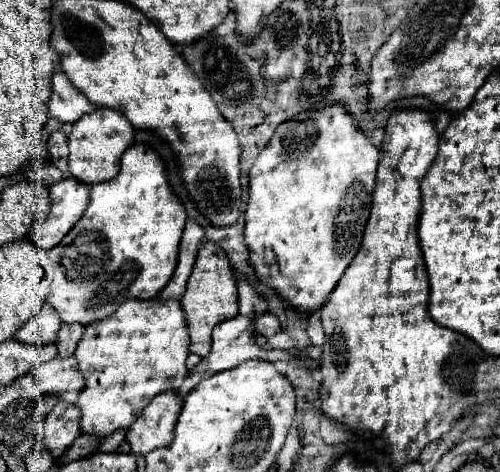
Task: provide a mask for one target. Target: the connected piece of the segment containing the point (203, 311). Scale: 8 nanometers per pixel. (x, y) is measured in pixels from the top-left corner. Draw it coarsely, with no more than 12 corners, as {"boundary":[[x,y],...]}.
{"boundary":[[206,242],[180,300],[190,352],[206,356],[218,322],[238,314],[236,276]]}

